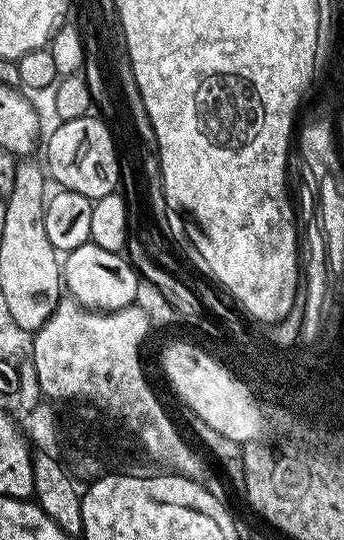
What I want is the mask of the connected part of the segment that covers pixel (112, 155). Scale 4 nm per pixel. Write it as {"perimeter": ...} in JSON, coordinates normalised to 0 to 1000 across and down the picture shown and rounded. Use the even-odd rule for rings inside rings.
{"perimeter":[[[259,211],[212,222],[177,222],[140,252],[140,304],[134,319],[166,333],[192,356],[250,359],[267,372],[308,367],[308,359],[352,346],[352,283],[340,254],[288,213]],[[317,237],[317,239],[314,239]]]}

